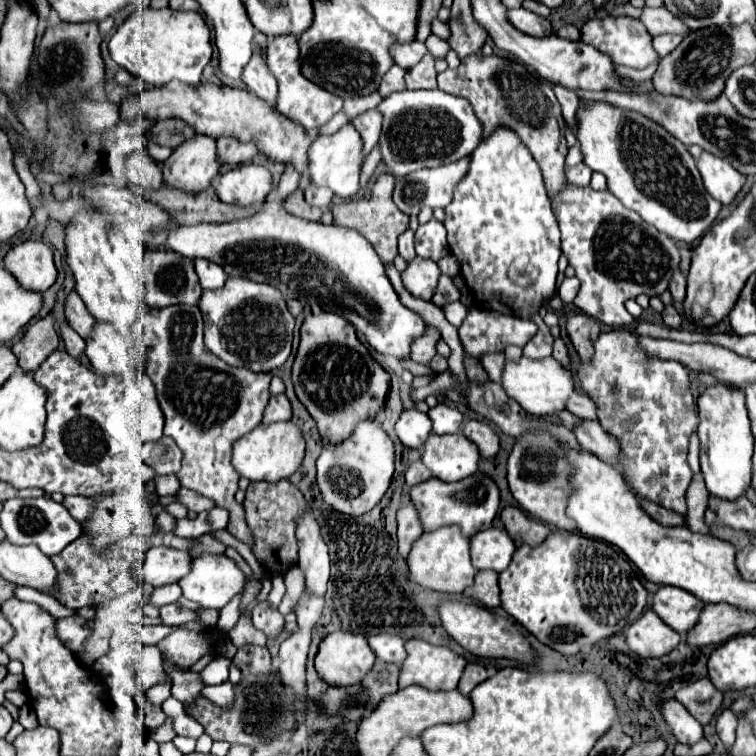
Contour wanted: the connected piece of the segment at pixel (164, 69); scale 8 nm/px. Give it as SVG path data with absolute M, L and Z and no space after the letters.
M170 7L138 9L116 29L110 37L108 49L120 67L152 87L162 87L172 79L196 87L200 83L202 69L212 57L210 29L202 15L198 11L172 11Z

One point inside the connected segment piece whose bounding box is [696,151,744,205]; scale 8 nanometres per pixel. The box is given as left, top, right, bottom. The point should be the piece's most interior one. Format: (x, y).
(722, 181)

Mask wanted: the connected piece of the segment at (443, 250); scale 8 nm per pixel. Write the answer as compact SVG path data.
M430 219L416 229L416 253L434 261L440 261L444 255L450 253L446 243L446 229L440 221Z

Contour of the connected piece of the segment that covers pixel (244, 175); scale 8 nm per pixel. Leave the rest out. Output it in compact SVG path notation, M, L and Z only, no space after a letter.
M246 163L238 165L236 169L226 171L214 181L216 195L224 203L232 205L252 205L266 199L272 187L272 177L266 167Z

